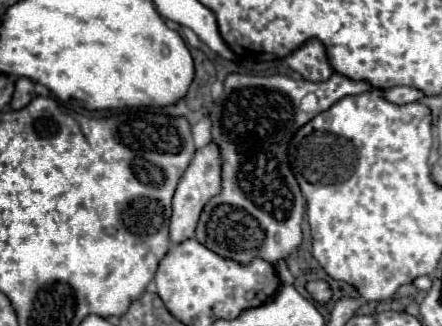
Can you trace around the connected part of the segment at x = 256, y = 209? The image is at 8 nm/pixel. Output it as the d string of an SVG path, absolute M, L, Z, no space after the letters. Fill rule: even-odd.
M230 73L224 79L224 93L214 101L210 109L212 143L218 145L222 159L222 191L206 203L196 227L196 239L214 253L238 263L248 263L254 257L262 257L276 267L282 257L290 257L302 241L300 225L304 215L304 195L288 163L288 145L294 133L312 121L318 113L330 109L342 97L366 93L368 89L370 85L366 81L352 81L340 73L332 73L332 77L322 83L296 81L286 75ZM308 93L314 93L318 97L318 107L312 113L302 109L302 99Z

